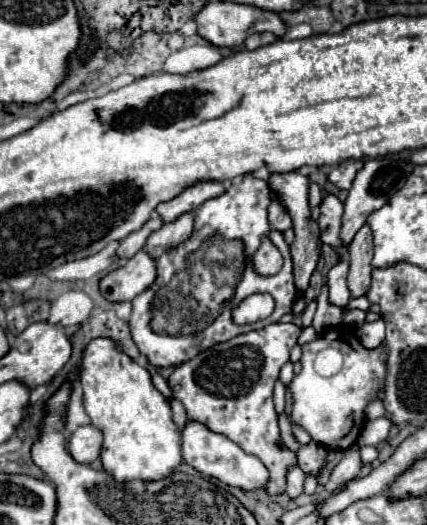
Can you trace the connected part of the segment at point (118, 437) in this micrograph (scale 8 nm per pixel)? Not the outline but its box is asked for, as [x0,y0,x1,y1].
[83,337,181,481]

